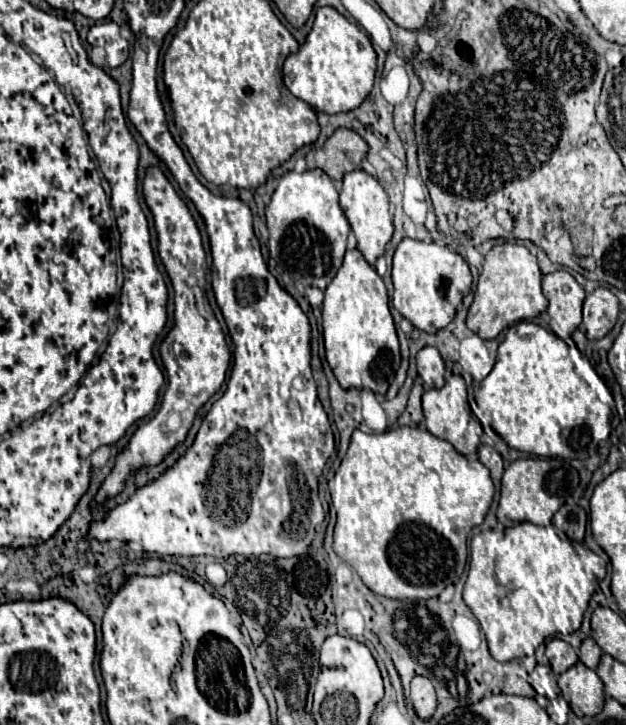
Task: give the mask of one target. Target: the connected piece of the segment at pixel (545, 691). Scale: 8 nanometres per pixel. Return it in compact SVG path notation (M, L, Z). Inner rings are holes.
M537 665L528 676L528 682L537 694L548 699L558 697L560 689L557 685L557 675L553 673L550 666Z

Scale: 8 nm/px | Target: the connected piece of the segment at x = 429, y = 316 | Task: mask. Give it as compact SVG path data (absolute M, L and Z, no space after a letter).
M402 239L394 253L392 283L394 309L402 317L406 317L416 329L436 333L454 319L456 307L472 289L472 275L468 263L450 247L416 239Z

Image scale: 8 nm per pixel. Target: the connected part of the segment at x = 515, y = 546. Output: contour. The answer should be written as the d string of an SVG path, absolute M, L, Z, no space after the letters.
M524 521L524 523L518 523L514 527L504 529L502 533L498 533L498 531L480 531L478 535L472 537L472 541L470 541L470 571L468 571L468 579L466 579L466 585L464 585L464 603L470 607L470 611L474 613L474 617L478 619L478 623L482 627L482 631L486 635L486 641L488 641L490 655L496 661L510 661L514 657L534 655L538 645L546 643L546 639L578 631L578 627L582 623L582 615L588 609L588 601L590 601L592 593L598 589L598 583L604 579L604 575L606 575L606 563L604 563L604 559L598 557L596 553L592 553L588 547L584 547L584 545L580 545L576 541L560 539L558 533L556 533L556 529L552 525L540 527L540 525Z

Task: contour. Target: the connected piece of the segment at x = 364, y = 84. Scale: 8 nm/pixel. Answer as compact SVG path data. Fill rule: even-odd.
M318 7L312 31L296 53L284 61L284 85L310 107L324 113L356 109L370 93L376 73L376 53L368 35L334 7Z

